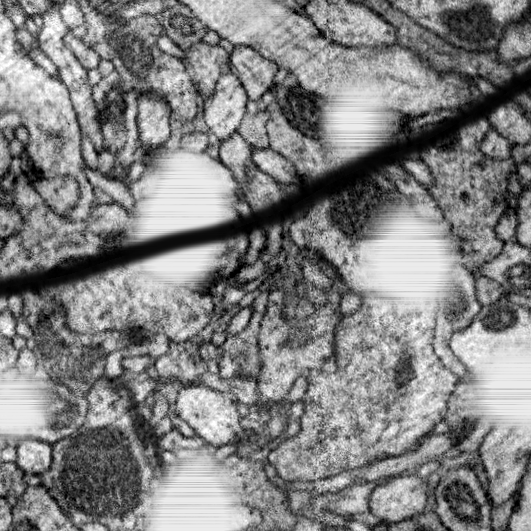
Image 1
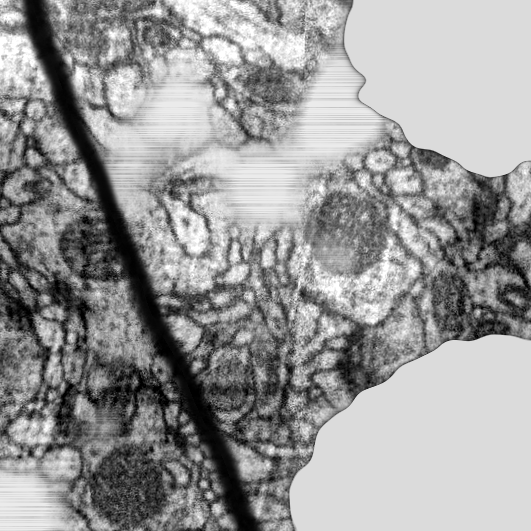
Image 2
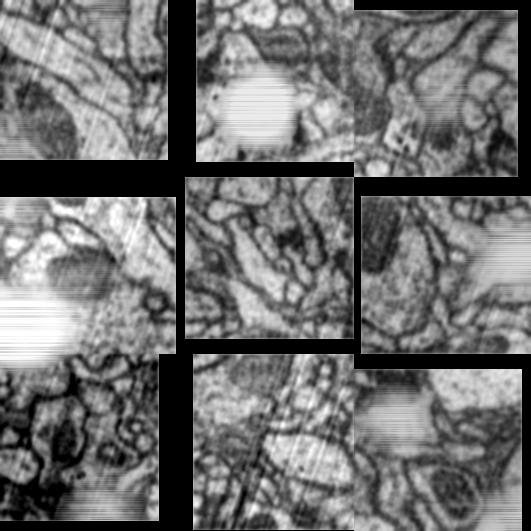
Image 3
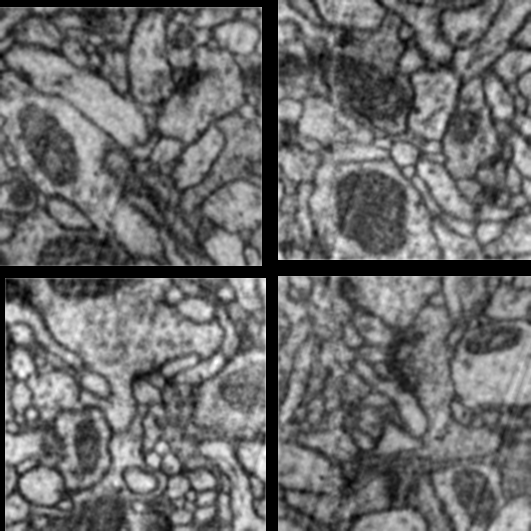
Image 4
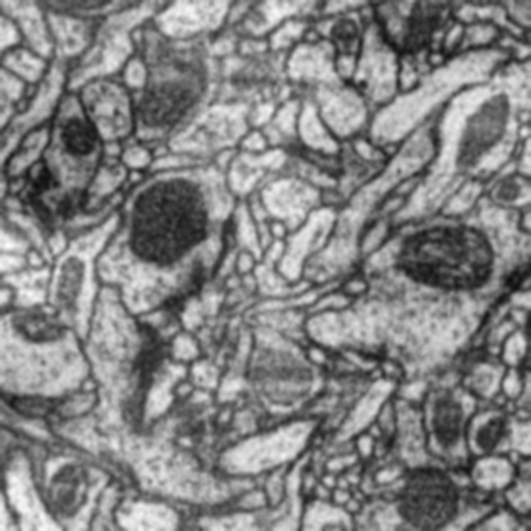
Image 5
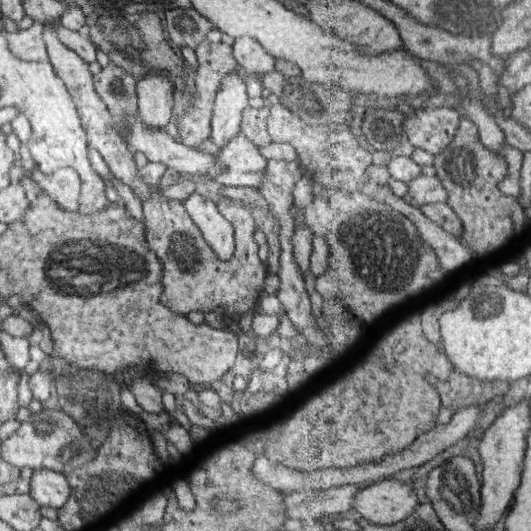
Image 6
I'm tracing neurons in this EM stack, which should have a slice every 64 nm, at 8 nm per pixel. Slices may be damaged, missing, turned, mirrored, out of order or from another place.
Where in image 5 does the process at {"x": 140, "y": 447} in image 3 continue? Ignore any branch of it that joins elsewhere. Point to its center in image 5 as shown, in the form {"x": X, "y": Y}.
{"x": 366, "y": 444}

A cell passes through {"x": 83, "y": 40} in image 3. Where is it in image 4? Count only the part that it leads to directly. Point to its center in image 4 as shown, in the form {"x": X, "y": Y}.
{"x": 74, "y": 52}

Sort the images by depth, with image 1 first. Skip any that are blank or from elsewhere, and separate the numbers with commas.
1, 6, 2, 5, 4, 3

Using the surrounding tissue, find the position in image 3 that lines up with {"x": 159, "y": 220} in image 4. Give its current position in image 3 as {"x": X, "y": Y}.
{"x": 162, "y": 234}

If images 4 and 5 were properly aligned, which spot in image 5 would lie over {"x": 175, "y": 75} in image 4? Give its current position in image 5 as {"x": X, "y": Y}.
{"x": 351, "y": 69}

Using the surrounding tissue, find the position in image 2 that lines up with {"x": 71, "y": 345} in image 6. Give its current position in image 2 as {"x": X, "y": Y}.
{"x": 102, "y": 328}

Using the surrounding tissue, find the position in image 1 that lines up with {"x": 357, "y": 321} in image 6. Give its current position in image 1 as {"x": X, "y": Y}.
{"x": 329, "y": 268}

